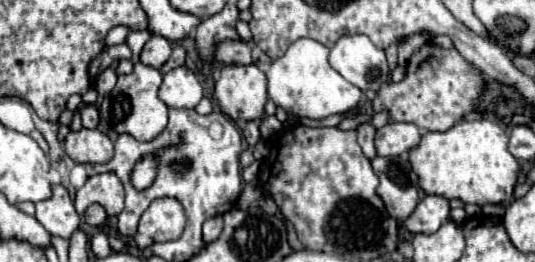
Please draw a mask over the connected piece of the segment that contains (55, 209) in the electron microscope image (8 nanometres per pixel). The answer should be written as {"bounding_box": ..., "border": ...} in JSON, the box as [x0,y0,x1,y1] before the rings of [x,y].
{"bounding_box":[35,185,79,239],"border":[[[53,185],[53,197],[35,203],[37,221],[47,229],[51,237],[67,239],[79,227],[79,215],[63,185]]]}

